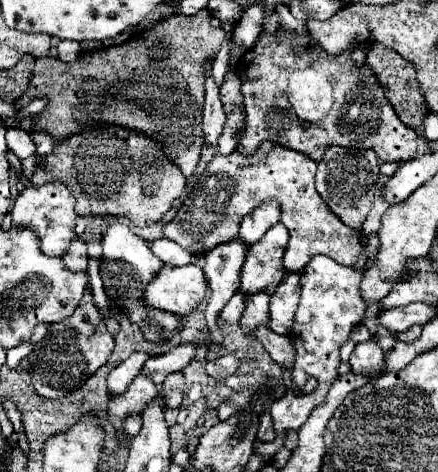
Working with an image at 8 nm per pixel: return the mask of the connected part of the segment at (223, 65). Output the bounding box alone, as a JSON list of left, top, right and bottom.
[213,42,229,86]

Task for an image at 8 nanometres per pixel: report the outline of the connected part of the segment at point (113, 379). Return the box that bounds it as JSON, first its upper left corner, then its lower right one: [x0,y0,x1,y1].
[107,352,149,394]

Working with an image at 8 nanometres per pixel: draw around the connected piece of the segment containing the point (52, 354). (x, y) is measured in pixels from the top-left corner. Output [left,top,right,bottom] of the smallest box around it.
[29,290,115,400]

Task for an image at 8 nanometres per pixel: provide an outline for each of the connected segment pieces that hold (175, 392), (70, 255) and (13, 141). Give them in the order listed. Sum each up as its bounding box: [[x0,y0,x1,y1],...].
[[159,372,185,408],[63,240,87,270],[7,128,35,160]]

